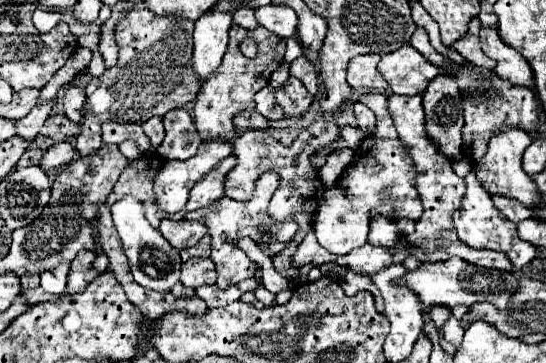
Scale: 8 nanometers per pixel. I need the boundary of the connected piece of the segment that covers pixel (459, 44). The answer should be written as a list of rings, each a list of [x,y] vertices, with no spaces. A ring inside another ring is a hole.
[[[473,18],[473,20],[469,22],[467,34],[465,34],[463,38],[459,38],[459,40],[453,44],[453,48],[455,48],[467,62],[471,62],[473,66],[495,68],[493,58],[485,56],[483,50],[481,50],[481,46],[479,46],[479,28],[481,28],[479,18]]]

